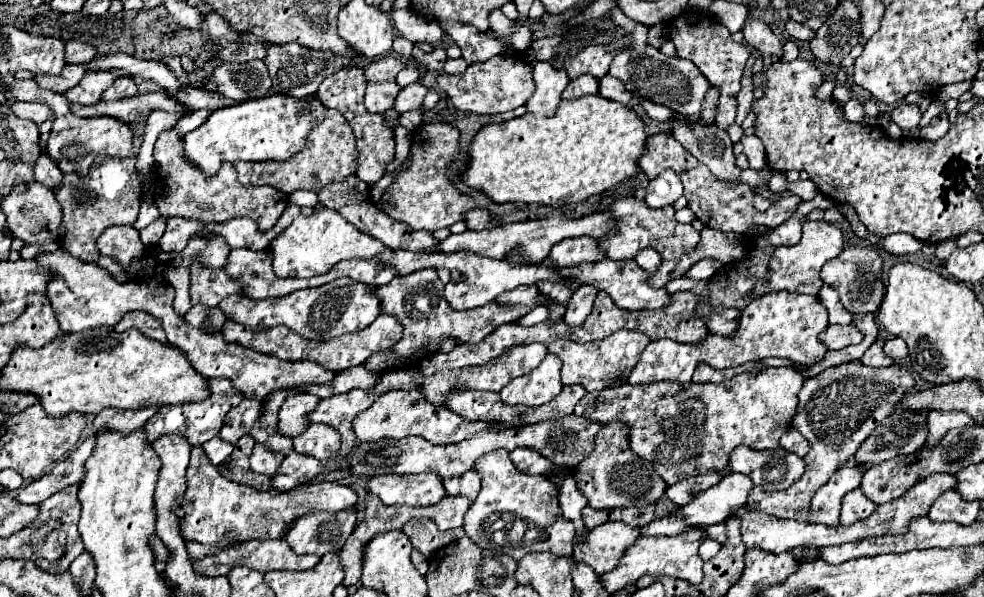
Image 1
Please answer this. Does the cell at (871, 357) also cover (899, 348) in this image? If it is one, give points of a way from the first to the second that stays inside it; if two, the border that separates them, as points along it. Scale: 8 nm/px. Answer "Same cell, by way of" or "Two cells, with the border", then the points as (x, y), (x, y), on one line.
Two cells, with the border (886, 340), (883, 352), (887, 356), (889, 356), (889, 358), (892, 358), (895, 362)

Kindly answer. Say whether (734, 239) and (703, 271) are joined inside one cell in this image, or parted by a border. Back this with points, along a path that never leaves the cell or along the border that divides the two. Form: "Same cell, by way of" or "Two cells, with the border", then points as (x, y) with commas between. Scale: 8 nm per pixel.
Two cells, with the border (685, 275), (689, 264), (697, 263), (703, 258), (711, 257), (719, 260), (724, 265)

